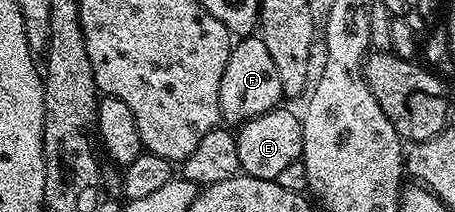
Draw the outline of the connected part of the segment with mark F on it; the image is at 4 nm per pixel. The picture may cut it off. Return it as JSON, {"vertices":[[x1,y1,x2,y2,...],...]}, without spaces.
{"vertices":[[246,36,235,41,230,48,228,68,224,68,224,76,220,80,222,122,237,128,256,116,267,114,282,101,280,75,277,74,276,64,272,64,272,55,268,48,264,48,261,37]]}

